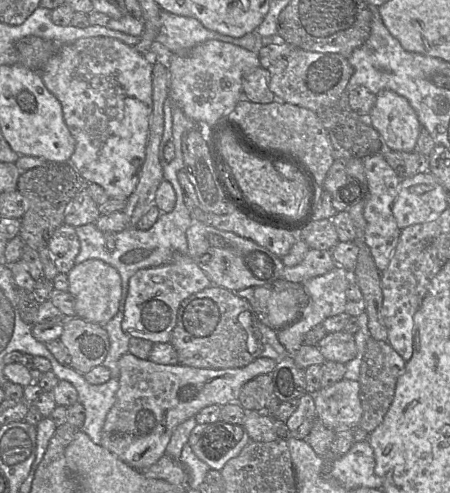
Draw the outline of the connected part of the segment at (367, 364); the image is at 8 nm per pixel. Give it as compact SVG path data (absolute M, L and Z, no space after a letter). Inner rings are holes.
M369 337L360 364L359 378L359 397L363 409L359 427L369 434L383 421L394 398L397 379L403 373L405 365L406 361L387 341Z

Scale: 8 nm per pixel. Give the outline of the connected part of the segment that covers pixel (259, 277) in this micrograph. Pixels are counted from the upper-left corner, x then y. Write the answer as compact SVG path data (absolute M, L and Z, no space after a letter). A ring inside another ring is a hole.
M192 218L186 232L188 255L206 273L212 284L230 291L271 284L281 278L282 259L250 239L222 231Z

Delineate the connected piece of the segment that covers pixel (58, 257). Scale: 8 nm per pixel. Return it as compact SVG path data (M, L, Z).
M63 223L52 234L48 242L53 261L59 273L67 274L76 264L80 241L75 227Z

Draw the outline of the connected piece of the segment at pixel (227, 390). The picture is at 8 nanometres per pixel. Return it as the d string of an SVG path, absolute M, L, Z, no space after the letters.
M268 345L268 352L247 366L200 369L182 364L160 365L126 353L119 361L120 386L102 429L101 446L132 468L146 470L166 454L171 436L181 423L207 406L238 402L242 387L259 375L271 375L278 358Z

